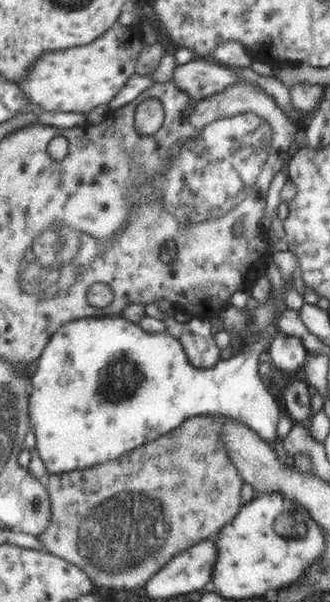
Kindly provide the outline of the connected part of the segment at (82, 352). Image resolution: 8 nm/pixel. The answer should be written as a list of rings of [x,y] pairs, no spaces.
[[[108,315],[103,317],[86,316],[85,318],[78,318],[74,321],[69,321],[55,332],[51,340],[47,343],[41,358],[38,360],[35,375],[31,378],[32,391],[30,393],[30,415],[31,425],[30,429],[35,434],[36,448],[43,459],[44,465],[50,474],[68,473],[76,470],[85,470],[92,466],[105,464],[106,462],[118,459],[126,451],[134,450],[138,446],[144,446],[145,443],[152,442],[161,437],[162,434],[168,433],[170,430],[176,429],[182,422],[194,416],[202,416],[205,414],[221,414],[225,417],[235,419],[240,424],[244,424],[248,429],[256,432],[264,441],[275,443],[275,452],[277,457],[283,461],[285,451],[283,450],[281,441],[276,440],[276,423],[280,417],[280,409],[276,407],[272,395],[268,395],[266,387],[262,385],[258,373],[256,373],[256,365],[258,365],[258,353],[266,351],[270,340],[274,337],[273,328],[271,324],[269,331],[255,336],[250,343],[250,350],[238,355],[224,355],[212,367],[194,367],[187,357],[184,357],[182,349],[180,349],[180,342],[172,338],[170,334],[165,331],[160,333],[147,332],[140,324],[134,324],[126,320],[122,315]]]

